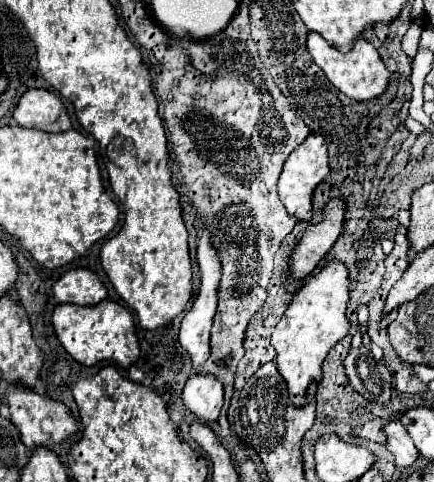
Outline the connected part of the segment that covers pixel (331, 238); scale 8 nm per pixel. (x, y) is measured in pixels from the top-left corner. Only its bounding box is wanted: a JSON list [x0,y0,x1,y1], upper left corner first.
[290,200,344,278]

